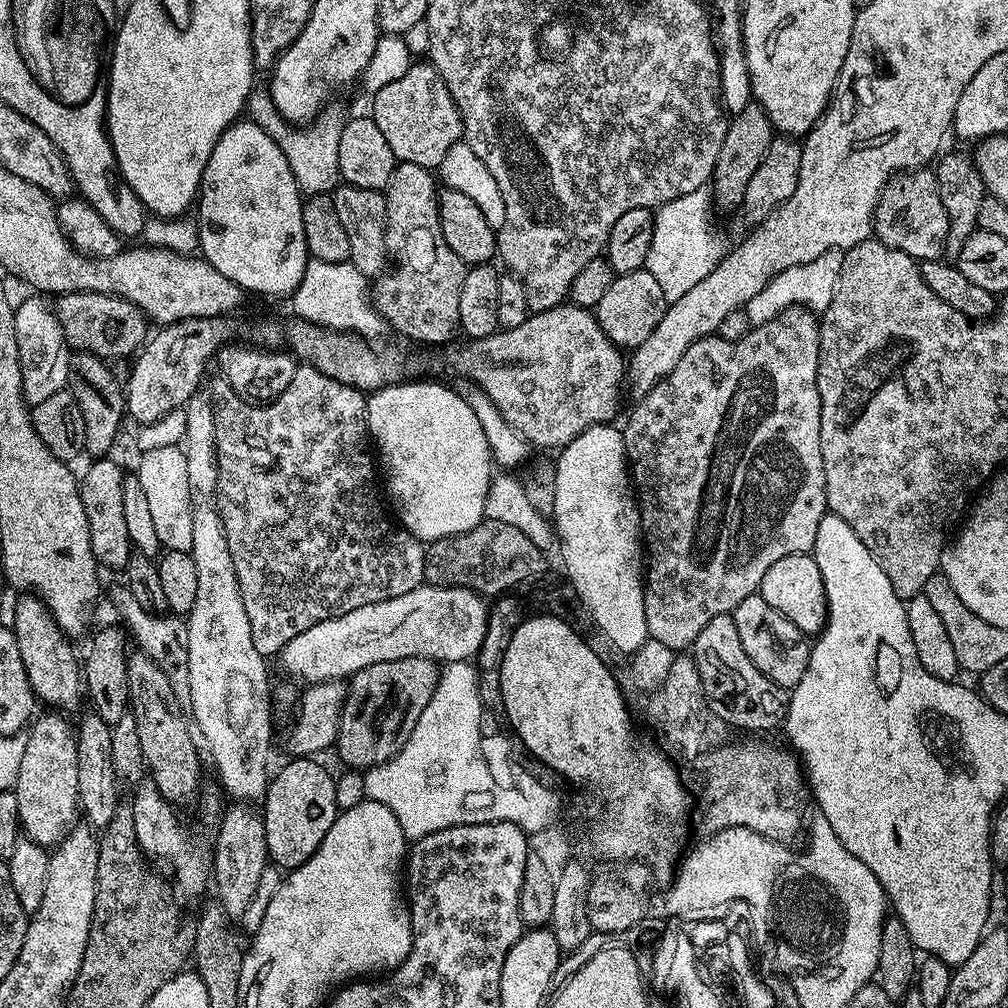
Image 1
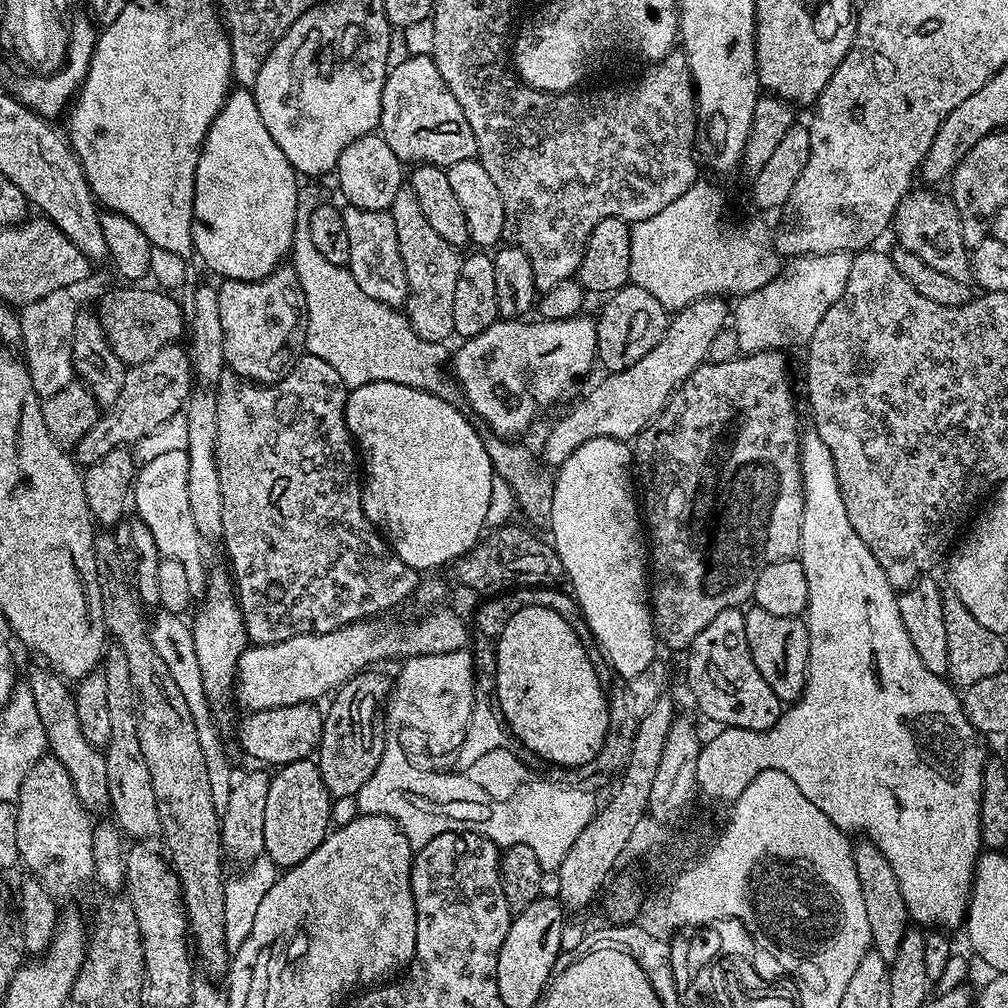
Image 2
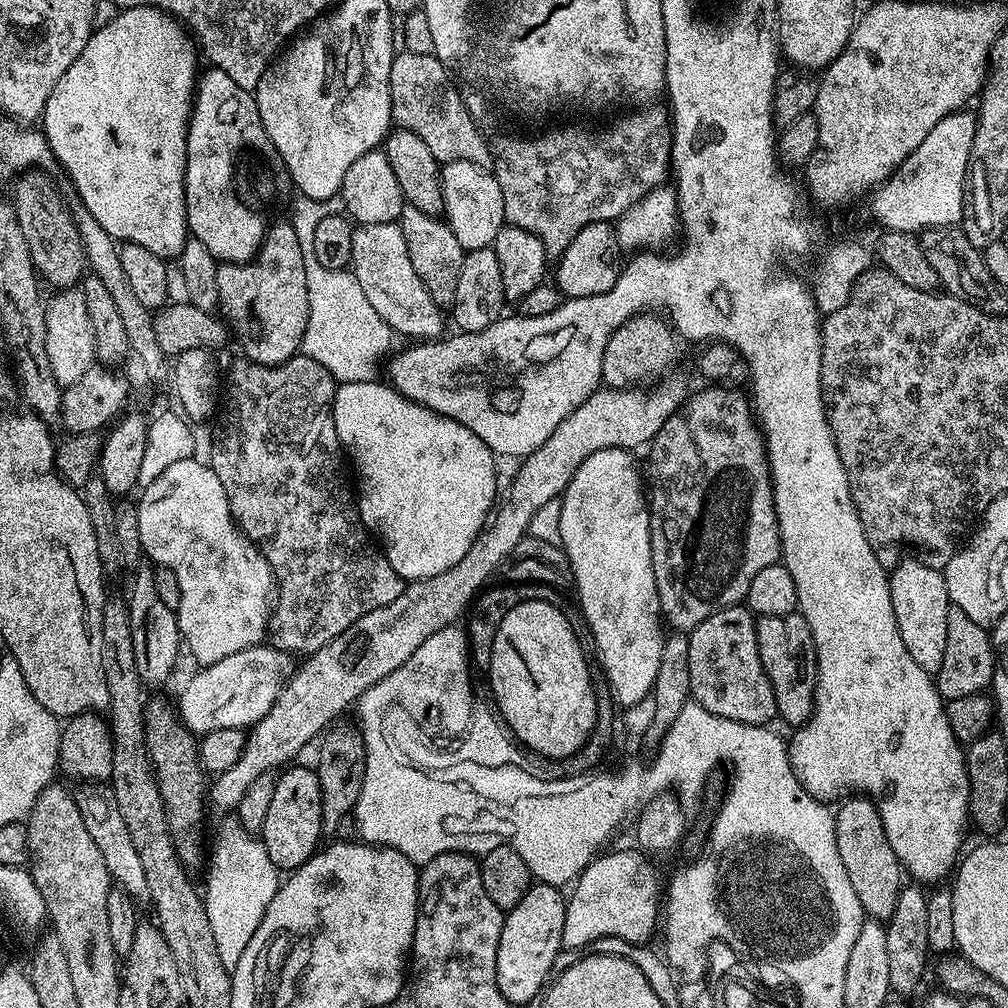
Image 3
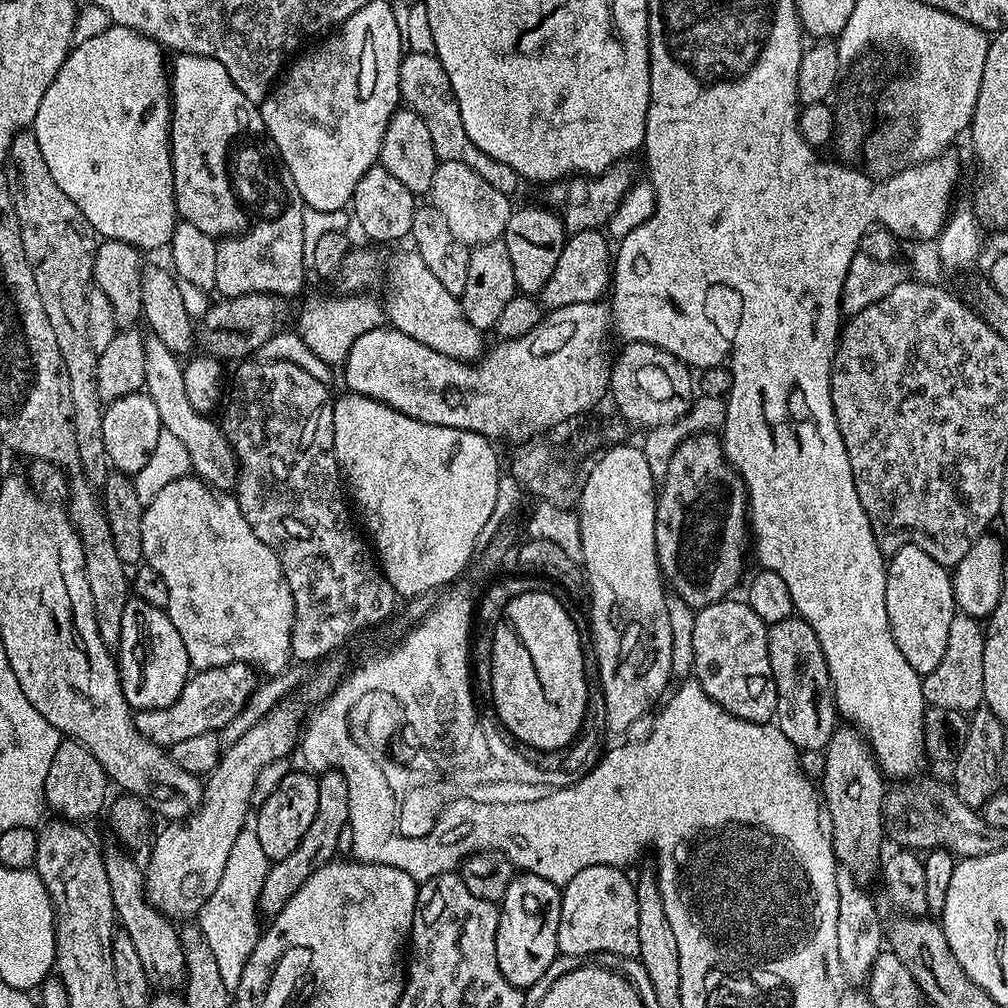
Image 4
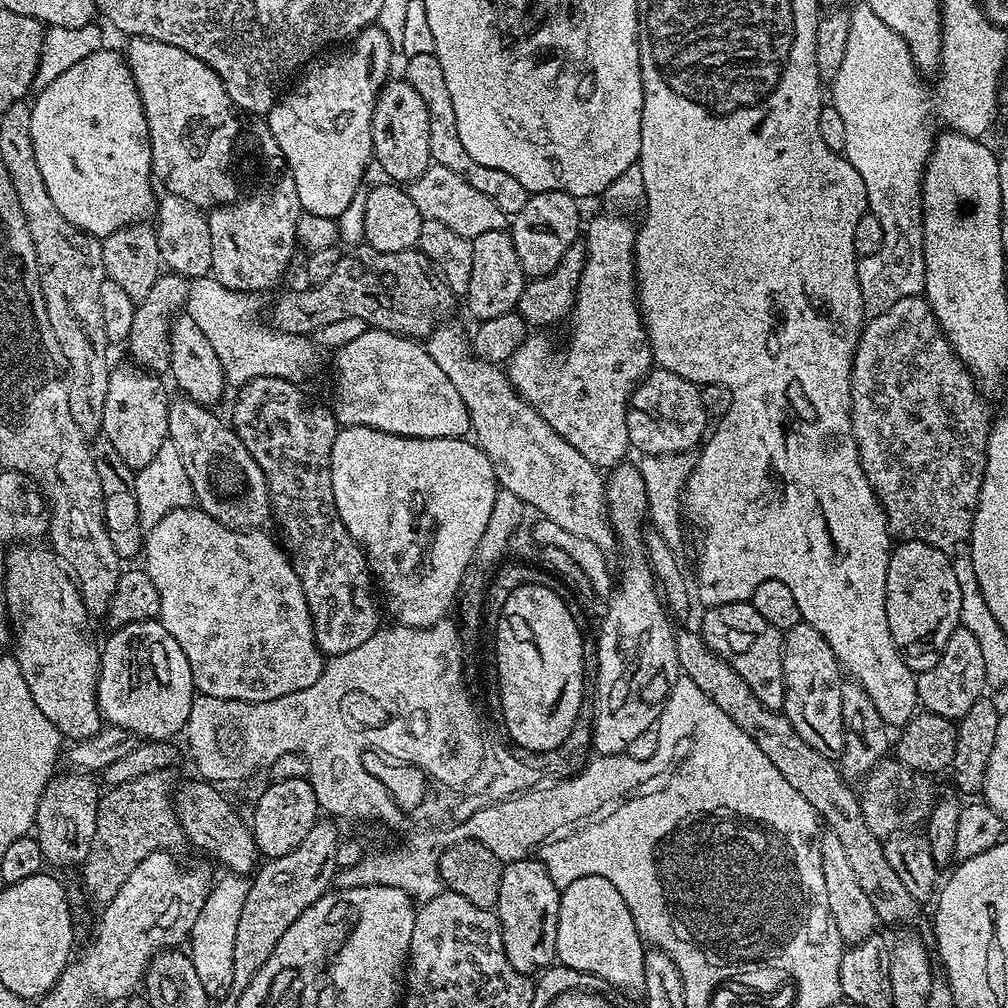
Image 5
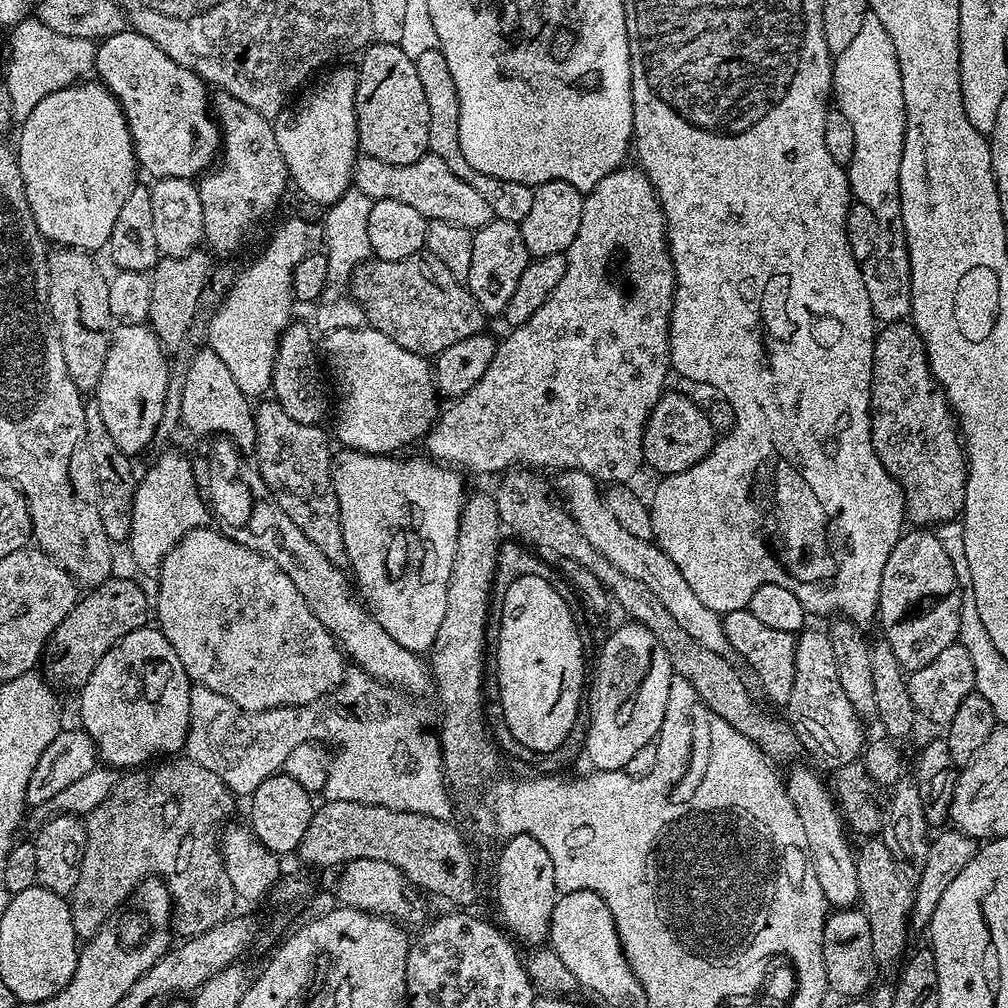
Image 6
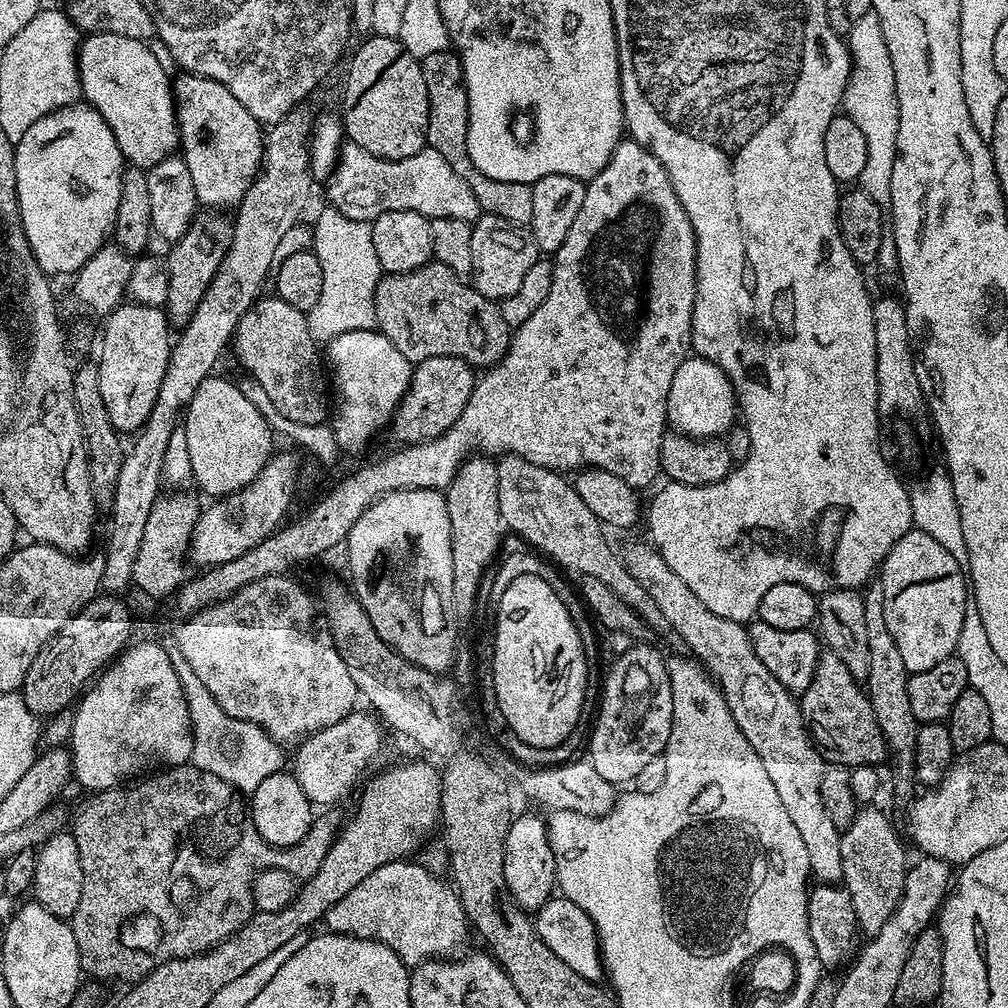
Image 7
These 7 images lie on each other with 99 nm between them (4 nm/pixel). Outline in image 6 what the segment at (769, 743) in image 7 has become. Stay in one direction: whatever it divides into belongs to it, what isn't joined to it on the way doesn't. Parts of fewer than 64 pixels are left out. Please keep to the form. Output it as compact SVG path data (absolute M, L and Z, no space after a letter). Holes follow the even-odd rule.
M571 470L561 471L557 476L560 477L556 480L556 488L568 499L566 501L568 512L574 518L578 530L582 530L586 542L590 542L590 546L594 546L594 550L598 550L602 558L614 562L614 566L618 566L622 574L630 574L630 578L638 578L638 582L642 582L651 592L658 594L662 606L666 606L666 611L670 613L670 618L674 618L690 634L690 637L694 638L694 641L716 654L731 657L733 651L724 629L721 613L710 610L710 606L706 606L698 599L698 594L690 590L686 578L682 578L682 570L674 566L671 558L656 543L652 540L634 538L630 530L622 530L614 514L610 514L610 506L604 500L601 485L597 480L585 472ZM796 768L786 776L786 787L798 818L802 818L802 831L806 833L806 847L812 858L818 886L822 886L824 898L833 909L851 908L860 899L858 870L853 845L848 845L843 816L829 787L819 780L808 768Z

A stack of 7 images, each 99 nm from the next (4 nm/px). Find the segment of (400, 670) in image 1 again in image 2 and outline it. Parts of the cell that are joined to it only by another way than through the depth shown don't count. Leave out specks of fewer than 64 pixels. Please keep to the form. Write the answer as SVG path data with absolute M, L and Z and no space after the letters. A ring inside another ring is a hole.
M365 670L331 697L332 705L324 712L324 733L318 749L318 763L322 782L333 800L356 796L370 782L374 770L378 770L380 759L386 747L385 741L372 740L372 719L381 715L390 696L390 680L380 670Z

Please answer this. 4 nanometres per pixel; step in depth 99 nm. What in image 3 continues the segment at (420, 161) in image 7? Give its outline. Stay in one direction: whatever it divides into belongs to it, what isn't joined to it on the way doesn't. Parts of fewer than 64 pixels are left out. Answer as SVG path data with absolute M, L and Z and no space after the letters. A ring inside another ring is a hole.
M455 160L441 167L440 177L444 198L443 215L446 223L452 227L452 233L464 247L465 253L489 247L506 224L502 190L495 175L487 168L474 166L474 162Z

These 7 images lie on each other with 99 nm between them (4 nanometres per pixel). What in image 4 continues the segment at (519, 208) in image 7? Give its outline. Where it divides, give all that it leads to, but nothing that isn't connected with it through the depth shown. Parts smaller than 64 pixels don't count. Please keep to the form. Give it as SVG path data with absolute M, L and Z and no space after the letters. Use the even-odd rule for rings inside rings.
M409 51L400 62L400 99L430 129L430 142L436 151L437 161L453 160L462 162L462 166L470 166L474 174L482 174L494 190L502 190L502 194L511 197L522 177L506 162L498 162L490 158L490 154L482 154L474 142L470 142L470 134L466 134L466 126L462 126L462 110L458 110L458 98L450 86L450 78L442 66L442 62L433 53L414 53Z

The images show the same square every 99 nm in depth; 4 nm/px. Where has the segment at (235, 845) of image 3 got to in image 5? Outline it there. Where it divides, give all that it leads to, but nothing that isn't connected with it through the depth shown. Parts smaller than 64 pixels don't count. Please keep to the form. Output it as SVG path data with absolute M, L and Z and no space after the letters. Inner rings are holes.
M224 874L221 880L219 877L206 898L206 906L202 906L202 914L198 914L198 922L194 922L190 937L190 955L194 970L198 970L198 982L202 982L202 990L206 990L209 1001L212 1002L228 995L230 984L234 982L234 937L238 934L238 917L242 915L242 905L246 903L248 885L249 881L243 875Z

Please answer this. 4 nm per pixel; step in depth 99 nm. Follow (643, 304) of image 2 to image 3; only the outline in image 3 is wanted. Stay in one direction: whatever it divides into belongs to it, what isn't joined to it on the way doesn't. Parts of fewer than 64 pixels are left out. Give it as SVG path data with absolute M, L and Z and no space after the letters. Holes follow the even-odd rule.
M641 314L630 317L625 324L618 326L618 330L614 330L610 342L606 342L606 350L602 354L603 383L609 388L636 388L647 385L644 384L647 380L659 381L667 373L664 371L676 360L676 343L678 343L678 337L667 319L656 314Z

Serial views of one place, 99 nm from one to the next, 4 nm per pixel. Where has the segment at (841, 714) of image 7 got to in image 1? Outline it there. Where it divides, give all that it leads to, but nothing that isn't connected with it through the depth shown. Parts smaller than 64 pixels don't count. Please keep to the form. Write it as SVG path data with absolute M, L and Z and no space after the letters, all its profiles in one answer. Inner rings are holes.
M760 595L747 596L738 602L738 606L731 612L734 618L734 626L738 630L738 638L742 642L742 650L750 657L750 662L770 678L779 688L791 690L802 682L802 674L806 674L806 666L810 662L809 637L786 614L778 614L770 602Z

